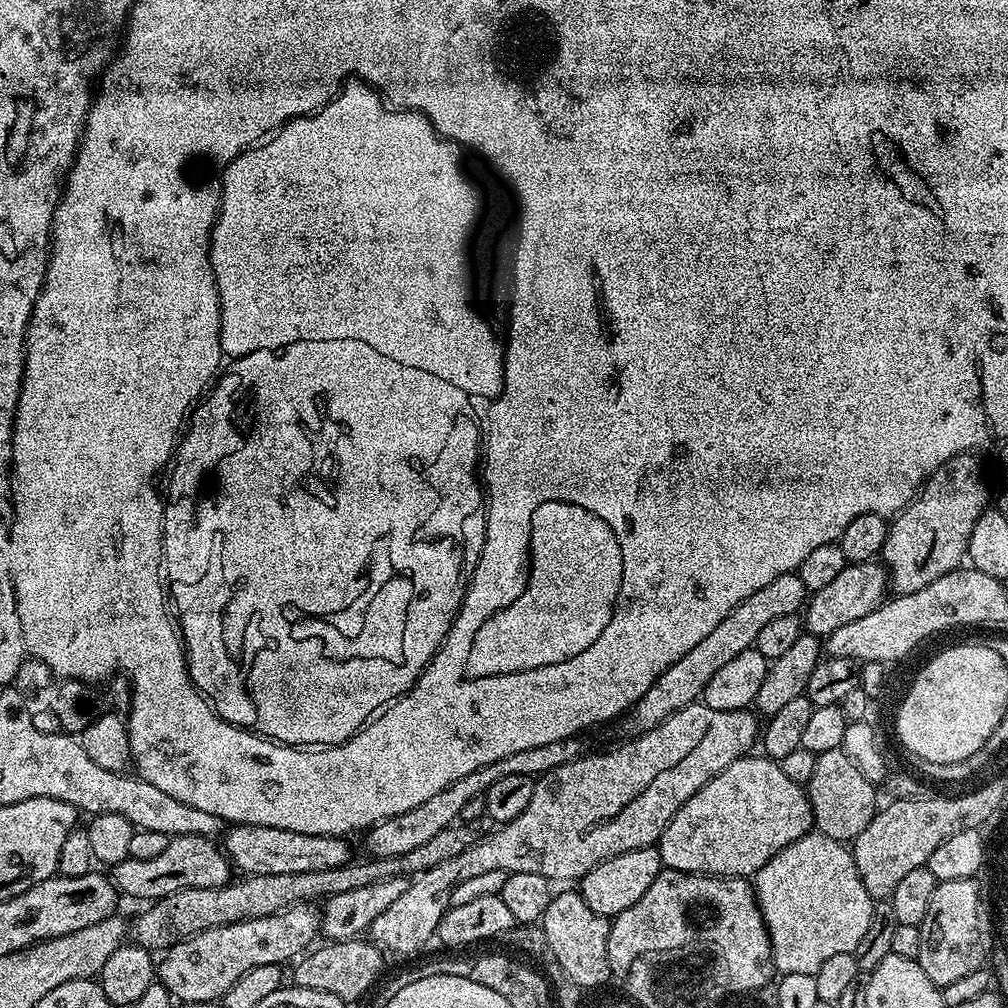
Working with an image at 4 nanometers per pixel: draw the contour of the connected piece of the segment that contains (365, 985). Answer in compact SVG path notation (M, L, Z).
M371 939L337 940L305 951L295 961L296 969L290 972L290 980L295 987L306 990L322 990L334 994L346 1002L360 1000L372 988L372 983L384 968L385 953Z

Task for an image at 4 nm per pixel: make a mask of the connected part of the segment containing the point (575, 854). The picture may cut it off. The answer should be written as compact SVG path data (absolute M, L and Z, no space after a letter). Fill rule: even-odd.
M697 702L670 714L670 718L663 720L654 730L633 735L629 739L632 741L621 748L612 748L609 752L593 751L587 756L579 756L574 762L566 762L566 766L558 766L544 773L535 781L534 794L530 794L530 802L526 810L518 814L518 818L499 825L495 829L497 832L489 836L481 835L462 854L412 876L407 890L384 913L374 918L370 929L371 939L389 953L416 952L426 947L428 939L436 936L436 927L449 907L454 886L475 878L477 874L502 870L506 873L542 874L553 882L579 882L604 860L630 850L653 847L676 811L698 790L702 790L706 782L726 770L726 766L749 755L753 751L752 743L755 740L757 743L761 732L762 724L755 711L714 710L703 702Z

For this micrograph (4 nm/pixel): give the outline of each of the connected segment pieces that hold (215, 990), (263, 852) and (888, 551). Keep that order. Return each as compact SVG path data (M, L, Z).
M307 903L295 904L282 912L270 914L269 917L250 918L249 920L234 922L230 925L218 926L198 933L188 940L181 940L163 953L164 961L161 959L158 964L159 983L166 986L173 1001L185 1000L188 1006L194 1006L198 1002L219 1001L246 974L254 970L254 966L270 966L278 964L287 965L287 960L299 957L305 950L313 947L312 939L320 932L320 918L317 909Z
M234 824L223 833L222 851L233 869L249 876L266 874L301 874L306 871L333 870L354 860L349 841L343 836L298 834L294 830L278 830L274 826Z
M963 452L950 458L930 479L924 481L924 487L916 497L896 513L889 523L882 563L888 570L890 588L893 593L905 596L922 590L922 586L930 586L930 582L938 582L942 574L950 574L965 563L968 555L970 533L974 530L974 522L990 506L988 488L980 477L980 464L972 452Z

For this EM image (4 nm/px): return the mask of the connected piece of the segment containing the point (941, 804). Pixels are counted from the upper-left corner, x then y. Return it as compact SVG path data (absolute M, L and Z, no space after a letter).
M985 784L978 788L977 792L968 792L965 796L924 796L921 800L919 798L892 800L885 808L883 805L877 811L870 826L866 826L866 830L862 830L862 834L858 834L858 838L850 844L854 866L858 866L862 886L866 886L866 890L873 898L891 897L894 886L902 882L903 876L910 874L910 870L925 867L930 854L934 854L934 850L938 850L938 846L946 842L946 838L958 834L958 830L970 830L971 824L976 824L976 821L982 820L992 812L993 808L996 808L997 801L1000 800L1001 788L989 788Z

